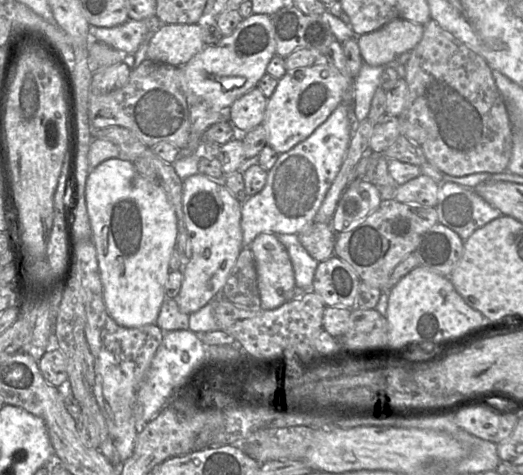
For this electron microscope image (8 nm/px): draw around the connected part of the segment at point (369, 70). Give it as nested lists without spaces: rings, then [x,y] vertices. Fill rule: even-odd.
[[[397,59],[379,66],[370,66],[363,62],[363,65],[355,77],[355,106],[354,113],[356,123],[368,119],[371,101],[378,88],[380,88],[380,78],[387,68],[394,69],[393,65]]]

